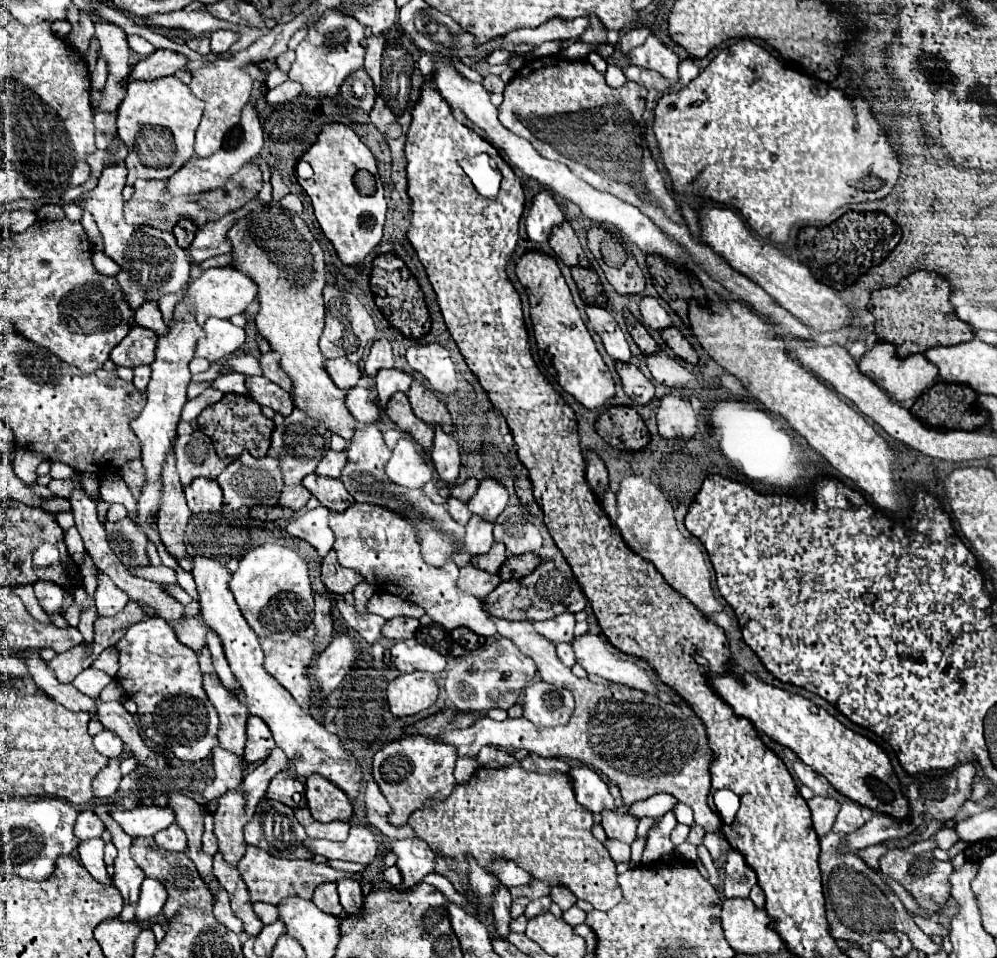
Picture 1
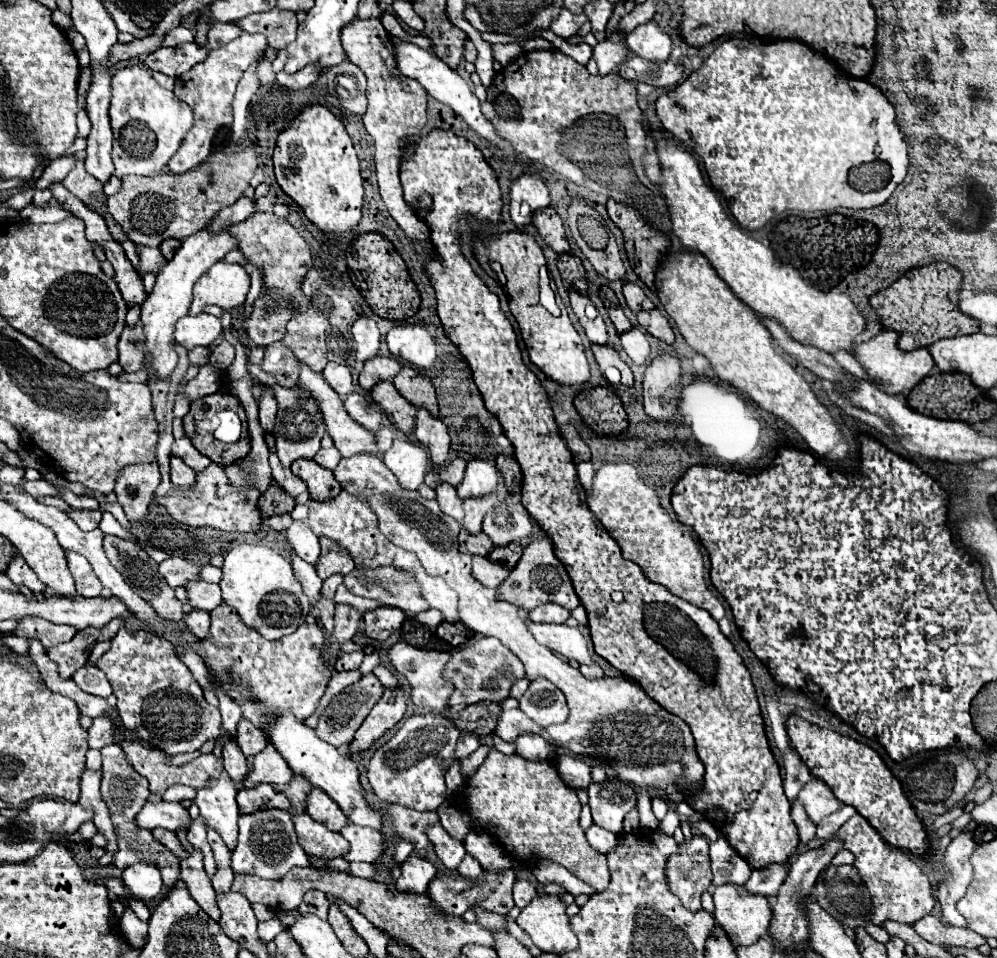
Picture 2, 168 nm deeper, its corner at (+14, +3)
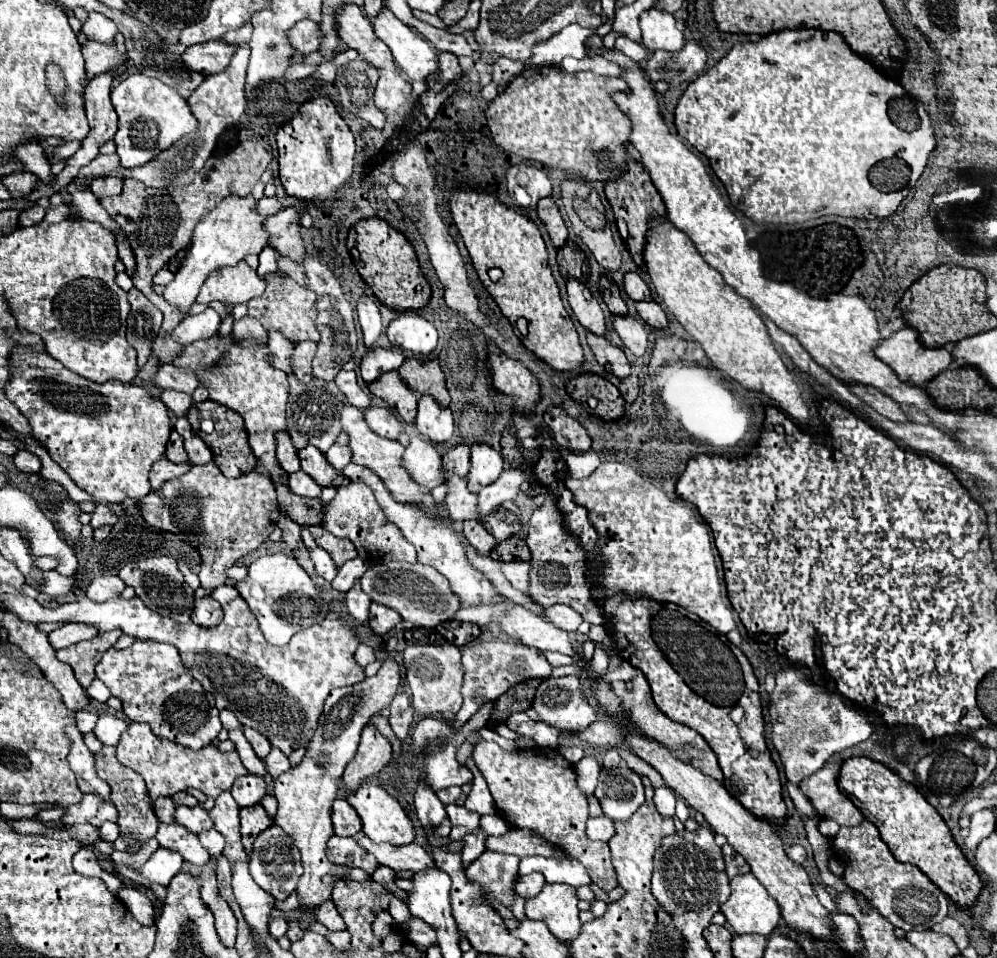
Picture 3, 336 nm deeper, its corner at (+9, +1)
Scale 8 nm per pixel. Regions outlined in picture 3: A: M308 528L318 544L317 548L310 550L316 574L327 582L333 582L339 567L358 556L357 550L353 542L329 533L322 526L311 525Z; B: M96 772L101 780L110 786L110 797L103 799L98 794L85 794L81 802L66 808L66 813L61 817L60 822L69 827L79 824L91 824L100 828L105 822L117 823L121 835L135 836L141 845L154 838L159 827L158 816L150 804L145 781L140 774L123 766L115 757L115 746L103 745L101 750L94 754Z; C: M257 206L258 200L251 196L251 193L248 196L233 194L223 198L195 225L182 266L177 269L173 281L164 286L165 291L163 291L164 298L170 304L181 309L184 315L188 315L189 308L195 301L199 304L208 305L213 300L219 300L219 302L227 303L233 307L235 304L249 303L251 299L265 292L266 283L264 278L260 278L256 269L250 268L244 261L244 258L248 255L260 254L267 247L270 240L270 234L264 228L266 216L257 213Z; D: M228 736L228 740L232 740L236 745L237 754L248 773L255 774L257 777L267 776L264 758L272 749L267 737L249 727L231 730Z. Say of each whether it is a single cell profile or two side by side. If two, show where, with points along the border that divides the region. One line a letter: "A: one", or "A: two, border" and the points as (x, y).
A: two, border (318, 547), (324, 549), (338, 567)
B: two, border (109, 797), (118, 811), (117, 822)
C: two, border (243, 261), (235, 265), (217, 267), (202, 282), (196, 300)
D: two, border (242, 728), (244, 738), (250, 747), (263, 759)

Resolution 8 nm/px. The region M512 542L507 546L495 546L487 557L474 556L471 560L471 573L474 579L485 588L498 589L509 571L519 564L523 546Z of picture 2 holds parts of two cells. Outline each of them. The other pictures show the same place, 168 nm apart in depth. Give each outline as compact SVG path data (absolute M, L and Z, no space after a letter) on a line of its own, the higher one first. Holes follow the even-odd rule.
M512 542L507 546L495 546L487 557L493 563L501 564L501 567L506 567L511 571L516 567L516 564L519 564L520 557L522 557L523 546L520 544Z
M474 556L471 560L471 573L485 588L498 589L509 570L501 567L501 564L493 563L488 557Z

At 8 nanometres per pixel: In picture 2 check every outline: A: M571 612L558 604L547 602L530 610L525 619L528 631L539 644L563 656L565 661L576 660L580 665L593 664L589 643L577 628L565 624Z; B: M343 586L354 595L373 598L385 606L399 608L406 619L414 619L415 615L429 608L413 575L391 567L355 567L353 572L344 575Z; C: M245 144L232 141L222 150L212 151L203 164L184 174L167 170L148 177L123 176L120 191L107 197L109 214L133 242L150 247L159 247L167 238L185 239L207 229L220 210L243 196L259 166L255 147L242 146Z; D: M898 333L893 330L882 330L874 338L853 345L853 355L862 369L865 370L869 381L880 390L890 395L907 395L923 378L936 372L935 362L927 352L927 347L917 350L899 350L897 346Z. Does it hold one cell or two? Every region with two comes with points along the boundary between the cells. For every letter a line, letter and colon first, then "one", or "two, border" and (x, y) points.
A: two, border (528, 619), (533, 622), (564, 624)
B: one
C: one
D: one

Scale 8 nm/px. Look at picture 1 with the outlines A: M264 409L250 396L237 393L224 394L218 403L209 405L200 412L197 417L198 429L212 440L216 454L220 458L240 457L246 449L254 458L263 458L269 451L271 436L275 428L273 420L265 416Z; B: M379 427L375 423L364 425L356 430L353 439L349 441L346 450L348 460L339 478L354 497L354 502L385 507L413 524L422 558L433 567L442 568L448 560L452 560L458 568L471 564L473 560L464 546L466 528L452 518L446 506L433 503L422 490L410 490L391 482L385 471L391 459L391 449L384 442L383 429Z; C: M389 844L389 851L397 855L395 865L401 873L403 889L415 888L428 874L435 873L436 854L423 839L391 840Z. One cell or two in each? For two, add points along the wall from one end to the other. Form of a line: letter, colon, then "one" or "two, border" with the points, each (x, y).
A: one
B: one
C: one

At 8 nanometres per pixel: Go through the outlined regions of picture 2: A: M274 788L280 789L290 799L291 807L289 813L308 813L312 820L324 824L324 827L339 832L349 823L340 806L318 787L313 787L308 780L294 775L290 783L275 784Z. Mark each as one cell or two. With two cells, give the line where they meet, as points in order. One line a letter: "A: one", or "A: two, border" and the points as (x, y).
A: two, border (313, 787), (307, 792), (305, 797), (306, 812)

